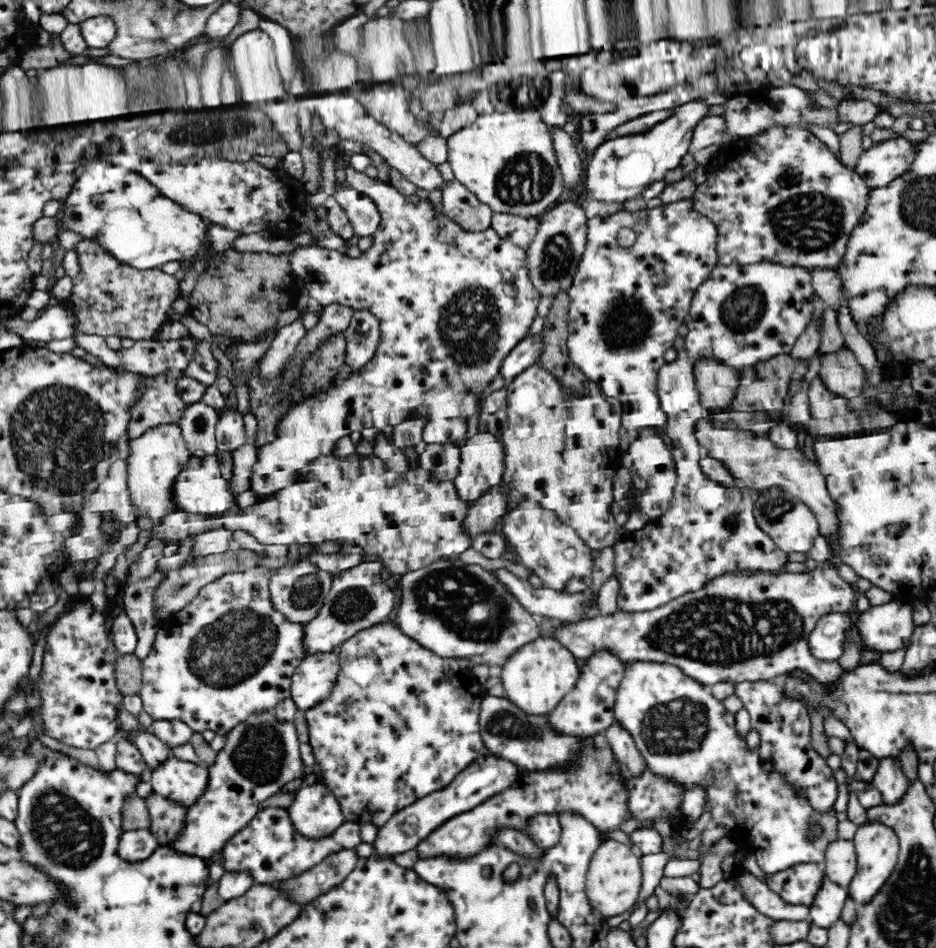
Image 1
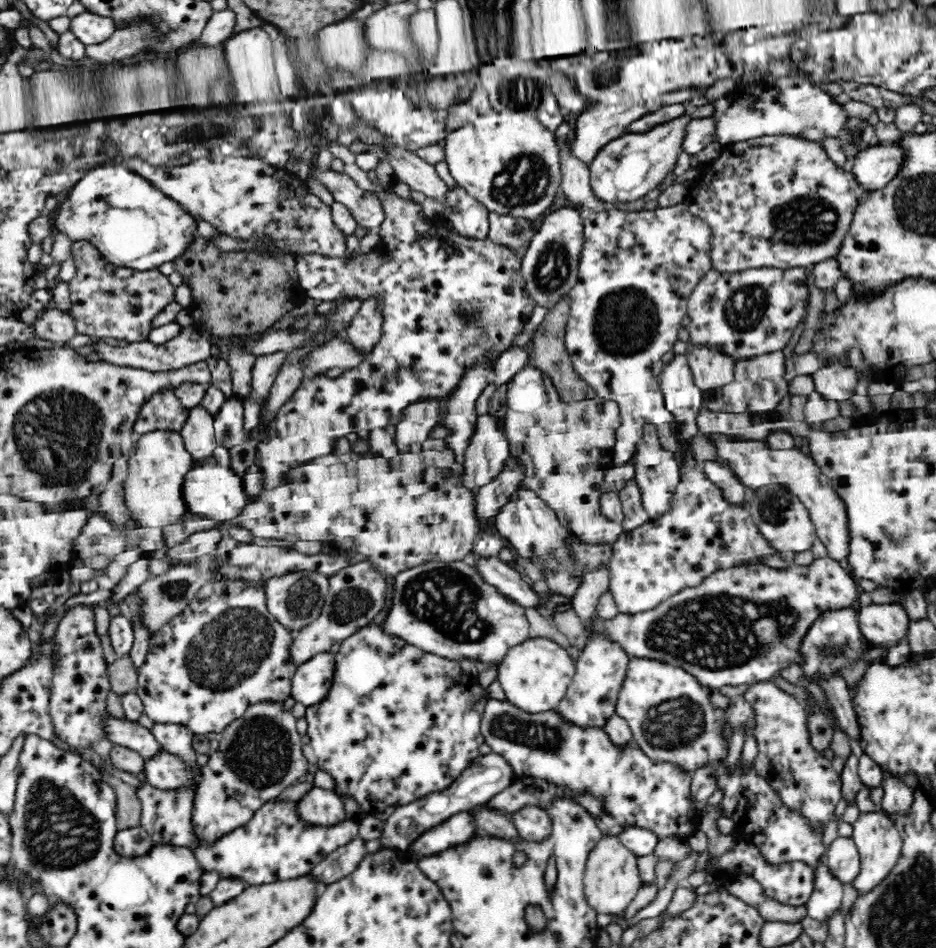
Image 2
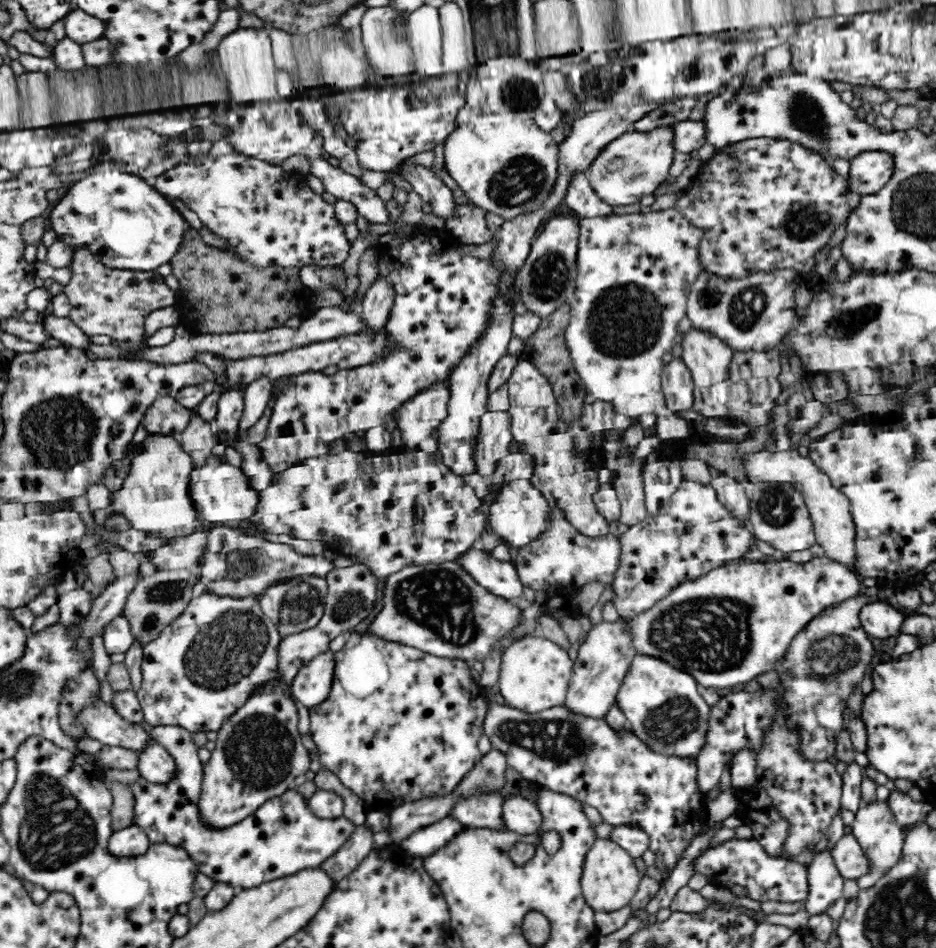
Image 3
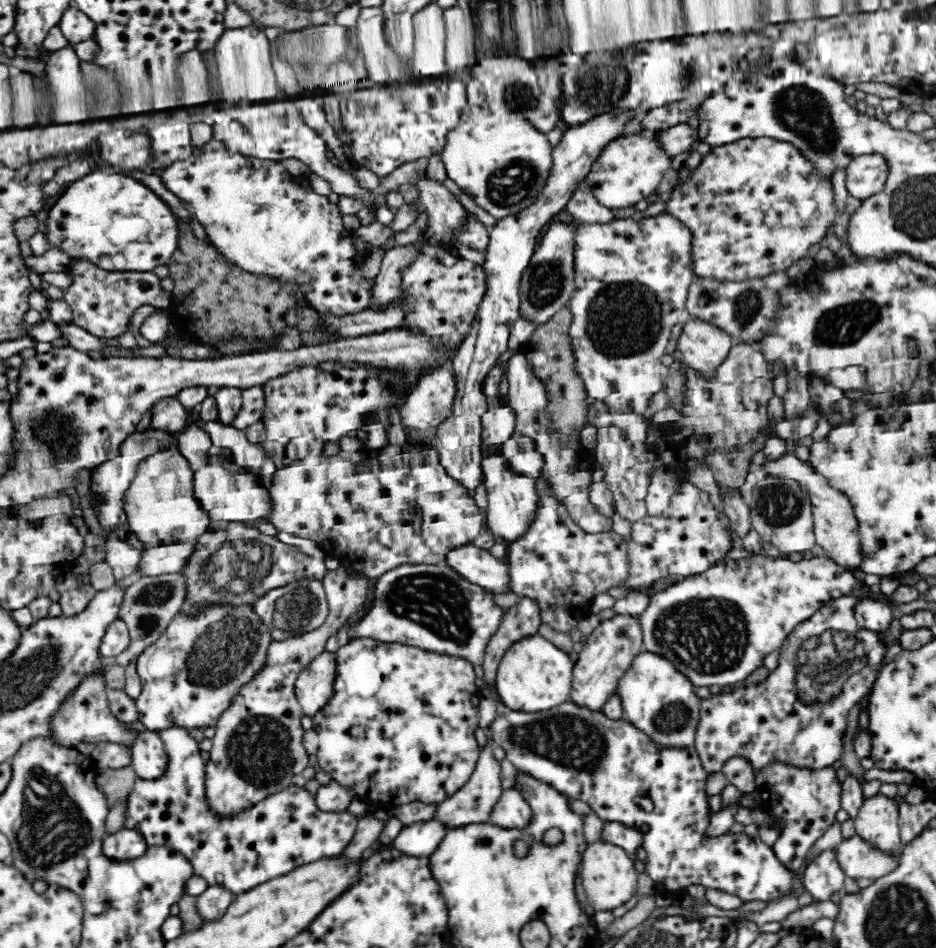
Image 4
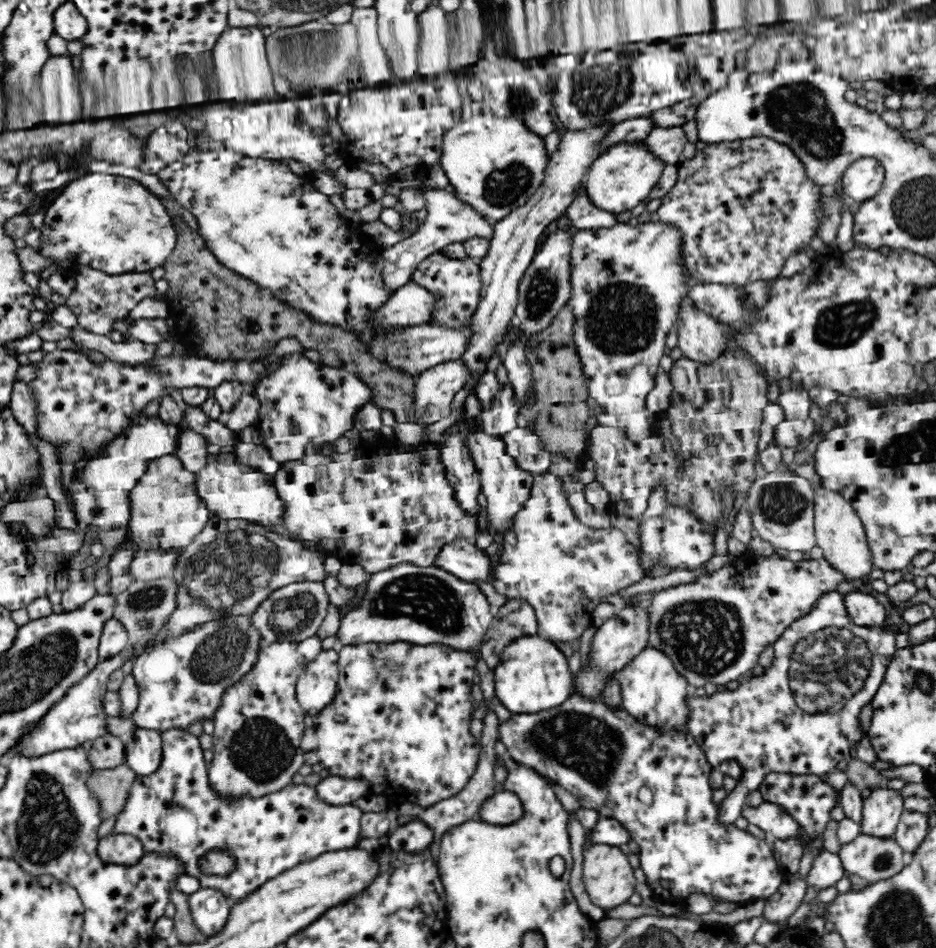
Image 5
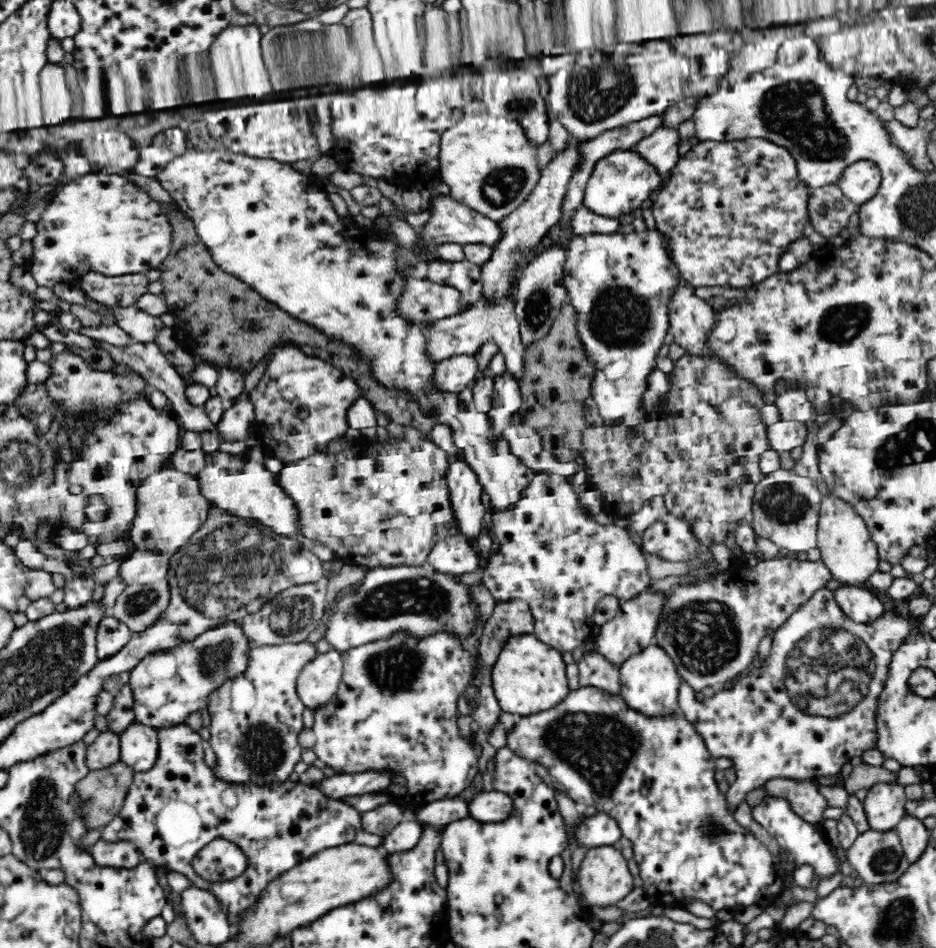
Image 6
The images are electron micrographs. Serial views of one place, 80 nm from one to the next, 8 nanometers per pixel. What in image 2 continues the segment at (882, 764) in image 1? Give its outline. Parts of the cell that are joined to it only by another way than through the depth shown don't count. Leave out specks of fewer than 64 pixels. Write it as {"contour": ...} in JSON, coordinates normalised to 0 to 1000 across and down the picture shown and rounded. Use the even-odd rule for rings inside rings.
{"contour":[[[944,814],[942,831],[944,840],[940,851],[951,860],[969,860],[975,847],[976,832],[970,831],[962,824],[962,820],[955,820]]]}

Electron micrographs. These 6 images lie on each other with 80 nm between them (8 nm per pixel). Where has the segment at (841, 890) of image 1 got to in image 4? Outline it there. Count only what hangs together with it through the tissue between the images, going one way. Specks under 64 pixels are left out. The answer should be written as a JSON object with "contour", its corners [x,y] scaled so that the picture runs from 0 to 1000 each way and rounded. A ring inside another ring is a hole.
{"contour":[[[887,892],[876,893],[872,905],[860,916],[857,937],[868,943],[871,951],[880,951],[900,937],[902,926],[903,920],[896,912],[891,896]]]}

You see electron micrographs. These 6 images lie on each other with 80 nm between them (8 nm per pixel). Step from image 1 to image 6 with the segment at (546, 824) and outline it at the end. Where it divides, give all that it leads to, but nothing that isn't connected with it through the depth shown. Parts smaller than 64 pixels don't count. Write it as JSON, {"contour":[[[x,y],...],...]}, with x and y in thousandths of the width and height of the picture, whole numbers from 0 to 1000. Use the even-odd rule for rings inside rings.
{"contour":[[[511,833],[500,840],[500,860],[512,867],[535,867],[549,854],[543,838],[522,833]]]}

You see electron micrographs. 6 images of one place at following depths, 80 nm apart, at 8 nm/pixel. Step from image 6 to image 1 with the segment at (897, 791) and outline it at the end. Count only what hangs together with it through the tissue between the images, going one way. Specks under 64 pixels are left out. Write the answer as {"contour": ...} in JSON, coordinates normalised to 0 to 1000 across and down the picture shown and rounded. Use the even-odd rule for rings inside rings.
{"contour":[[[925,863],[923,870],[917,870],[915,880],[911,883],[913,898],[916,901],[916,919],[906,935],[907,944],[913,951],[927,951],[932,945],[938,943],[944,930],[949,928],[953,918],[958,912],[960,904],[962,887],[959,881],[935,863]]]}

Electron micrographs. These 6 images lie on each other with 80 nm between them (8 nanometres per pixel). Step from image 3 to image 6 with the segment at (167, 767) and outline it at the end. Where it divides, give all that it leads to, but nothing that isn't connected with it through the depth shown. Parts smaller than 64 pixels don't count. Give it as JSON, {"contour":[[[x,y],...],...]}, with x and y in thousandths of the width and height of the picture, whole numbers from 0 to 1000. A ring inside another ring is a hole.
{"contour":[[[143,761],[126,778],[128,803],[132,803],[147,814],[156,814],[165,808],[169,797],[169,781],[165,767]]]}

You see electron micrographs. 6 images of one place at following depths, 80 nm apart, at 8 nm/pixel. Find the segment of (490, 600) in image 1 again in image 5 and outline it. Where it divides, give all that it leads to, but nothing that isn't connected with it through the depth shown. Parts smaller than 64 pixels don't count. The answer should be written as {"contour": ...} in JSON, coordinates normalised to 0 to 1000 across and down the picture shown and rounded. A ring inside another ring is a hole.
{"contour":[[[431,594],[394,608],[391,624],[382,636],[370,637],[363,662],[357,669],[360,681],[389,678],[415,678],[431,675],[440,679],[474,679],[489,686],[512,684],[517,669],[525,660],[527,650],[519,629],[505,615],[489,611],[472,599],[451,598]],[[511,696],[511,706],[515,715],[514,727],[517,732],[517,745],[519,746],[517,755],[513,758],[515,761],[515,771],[513,781],[514,790],[512,795],[512,803],[509,814],[500,824],[497,832],[489,838],[478,842],[475,845],[466,846],[462,850],[453,851],[450,857],[444,859],[444,866],[453,867],[463,877],[464,893],[467,896],[470,892],[470,884],[483,871],[490,871],[500,865],[510,865],[511,852],[519,846],[519,842],[524,842],[530,833],[528,833],[528,806],[530,806],[531,795],[529,793],[528,785],[533,778],[533,757],[530,753],[531,736],[529,734],[529,724],[527,722],[527,708],[520,706],[515,696]]]}

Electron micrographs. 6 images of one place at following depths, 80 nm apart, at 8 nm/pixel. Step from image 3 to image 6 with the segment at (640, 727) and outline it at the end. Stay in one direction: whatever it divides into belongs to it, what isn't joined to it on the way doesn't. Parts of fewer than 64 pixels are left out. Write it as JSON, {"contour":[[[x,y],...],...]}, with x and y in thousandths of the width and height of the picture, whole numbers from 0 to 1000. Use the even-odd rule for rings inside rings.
{"contour":[[[697,679],[687,684],[682,690],[671,693],[661,704],[663,714],[663,734],[673,747],[690,755],[709,755],[729,748],[724,745],[724,730],[728,713],[724,711],[720,697],[705,681]]]}

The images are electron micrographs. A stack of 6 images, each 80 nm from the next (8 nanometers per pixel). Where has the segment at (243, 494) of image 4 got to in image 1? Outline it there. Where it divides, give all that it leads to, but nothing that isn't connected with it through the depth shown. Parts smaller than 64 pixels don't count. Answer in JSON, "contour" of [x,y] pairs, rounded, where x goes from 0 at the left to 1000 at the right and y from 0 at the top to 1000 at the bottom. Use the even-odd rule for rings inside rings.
{"contour":[[[204,480],[200,493],[189,502],[185,522],[190,539],[203,542],[217,542],[222,545],[238,545],[249,542],[253,536],[253,526],[248,519],[247,505],[237,503],[231,480],[216,483]]]}

